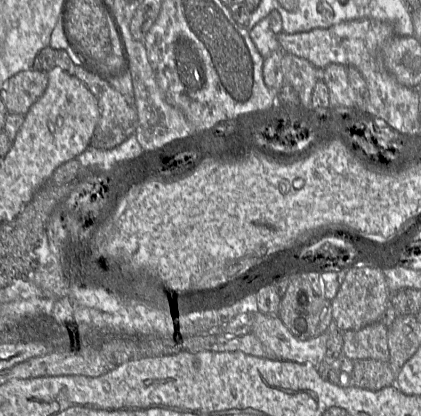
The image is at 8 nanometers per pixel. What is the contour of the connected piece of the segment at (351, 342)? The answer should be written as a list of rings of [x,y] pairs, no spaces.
[[[375,322],[359,330],[343,331],[343,355],[351,360],[389,362],[388,327]]]

